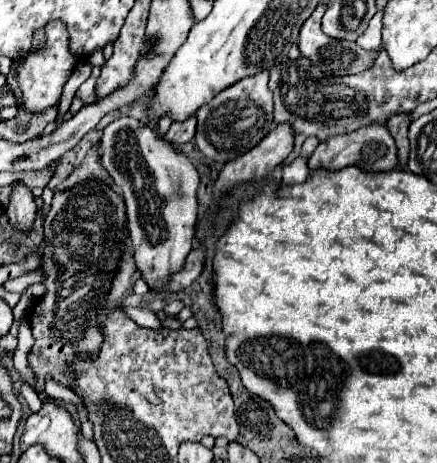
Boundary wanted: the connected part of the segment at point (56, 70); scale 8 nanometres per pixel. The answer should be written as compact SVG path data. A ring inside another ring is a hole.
M52 21L46 25L46 47L38 53L30 53L28 59L16 67L18 71L18 83L24 95L24 105L32 111L46 109L50 105L56 105L62 95L62 87L72 75L74 67L78 63L78 57L70 53L68 49L68 31L60 21Z

